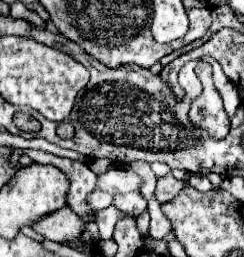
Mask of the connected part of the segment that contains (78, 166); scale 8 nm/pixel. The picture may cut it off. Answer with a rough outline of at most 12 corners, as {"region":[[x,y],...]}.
{"region":[[24,151],[36,163],[60,167],[70,179],[68,205],[90,221],[86,195],[96,175],[80,161]]}

